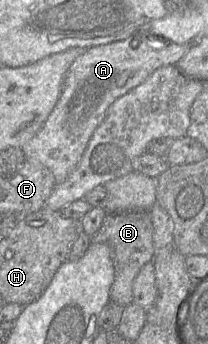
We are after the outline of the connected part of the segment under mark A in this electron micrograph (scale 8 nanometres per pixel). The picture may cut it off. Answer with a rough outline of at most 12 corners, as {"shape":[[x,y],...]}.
{"shape":[[147,28],[86,49],[21,147],[64,182],[113,102],[190,46]]}

